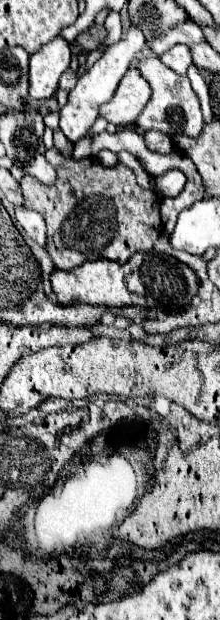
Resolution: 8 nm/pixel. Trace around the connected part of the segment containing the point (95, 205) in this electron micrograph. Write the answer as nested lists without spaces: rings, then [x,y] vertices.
[[[49,149],[45,157],[57,171],[57,185],[45,187],[25,175],[21,189],[23,207],[41,213],[47,223],[47,253],[57,269],[71,271],[99,259],[125,263],[131,255],[153,249],[163,233],[161,197],[153,189],[139,187],[129,167],[123,163],[103,167],[97,159],[67,159],[57,149]]]

